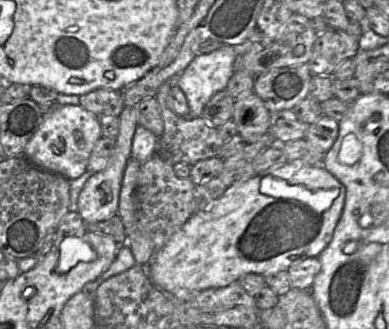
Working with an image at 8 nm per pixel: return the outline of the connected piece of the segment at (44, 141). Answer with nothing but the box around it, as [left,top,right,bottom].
[24,105,102,179]

